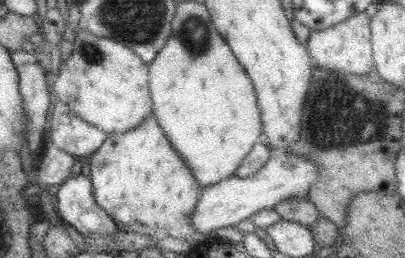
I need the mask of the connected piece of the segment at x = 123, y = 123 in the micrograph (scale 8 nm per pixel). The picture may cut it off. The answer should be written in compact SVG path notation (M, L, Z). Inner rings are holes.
M70 28L72 51L52 79L52 98L62 102L86 123L104 133L124 133L151 115L148 67L126 45L107 37L96 37L86 30Z

